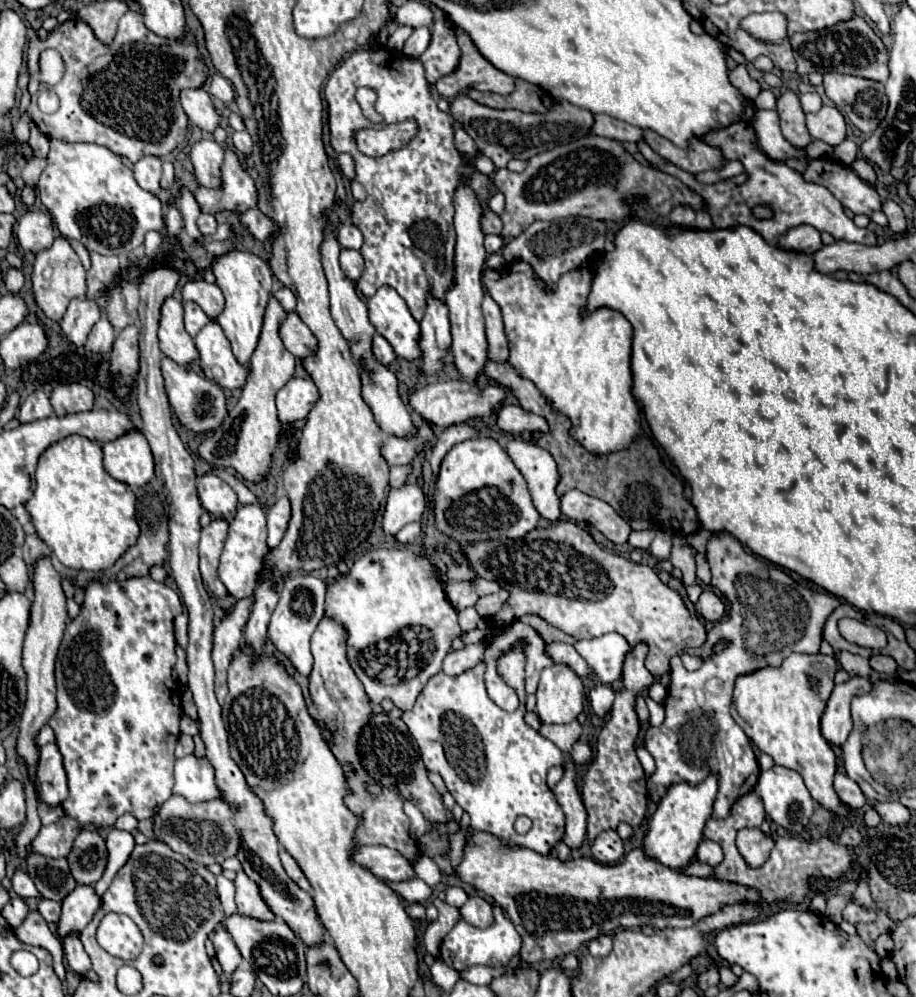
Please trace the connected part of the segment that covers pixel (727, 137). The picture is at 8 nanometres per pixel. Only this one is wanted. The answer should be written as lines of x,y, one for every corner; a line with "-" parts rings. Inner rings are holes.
752,104
746,108
742,122
736,122
728,128
716,130
708,136
704,136
702,140
722,148
724,156
728,160
740,160
746,168
744,176
734,176
728,182
714,182
710,186
696,182
694,176
676,176
678,180
682,180
692,192
700,194
708,214
712,216
714,228
734,228
734,226
748,226
752,230
756,230
770,246
776,244
776,238
782,236
786,230
800,226
800,224
808,224
820,232
828,232
832,234
836,240
846,240
846,242
857,242
858,244
876,244
876,236
874,232
870,232
868,228
858,228
842,210
842,204
820,184
812,184
806,182
802,178
802,174
798,174
796,170
784,166
784,164
776,164
772,162
758,146
754,128
752,128
752,116
754,116
754,108
-
758,202
766,202
772,210
774,210
774,218
772,220
758,220
752,218
752,206
756,206

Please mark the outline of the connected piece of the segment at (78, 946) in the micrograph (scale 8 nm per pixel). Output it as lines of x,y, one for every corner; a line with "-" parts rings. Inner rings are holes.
70,932
62,938
62,944
64,944
64,954
68,958
68,964
74,972
80,972
84,974
86,970
90,970
90,958
88,954
84,952
84,946
80,942
80,934
78,932

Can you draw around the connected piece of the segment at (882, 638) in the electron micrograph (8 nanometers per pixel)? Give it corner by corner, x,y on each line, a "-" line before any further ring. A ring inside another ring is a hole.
844,618
840,622
840,630
842,630
840,634
846,640
856,642
858,646
874,648
874,650
882,650
886,646
886,634
878,626
868,626
864,622
858,622
858,620
852,620
852,618

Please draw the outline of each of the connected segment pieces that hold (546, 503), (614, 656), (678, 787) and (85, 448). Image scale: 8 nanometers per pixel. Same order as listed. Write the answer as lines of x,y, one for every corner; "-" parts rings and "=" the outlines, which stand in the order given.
512,434
506,444
516,468
528,482
532,500
542,518
556,522
560,518
560,498
556,496
556,486
560,482
558,464
552,454
534,442
524,440
520,434
=
610,632
600,638
580,640
574,648
596,672
600,684
612,684
622,676
622,664
630,650
630,644
624,636
=
710,772
700,784
688,784
688,782
678,782
668,788
664,798
658,804
658,810
654,812
650,820
648,834
644,838
644,852
662,862
664,866
672,870
682,870
686,864
694,858
696,848
702,840
702,830
706,822
712,818
712,806
718,794
718,774
=
72,434
48,446
38,458
34,496
24,504
36,536
68,568
100,572
112,566
136,544
136,496
124,482
114,480
102,466
102,448
84,436

